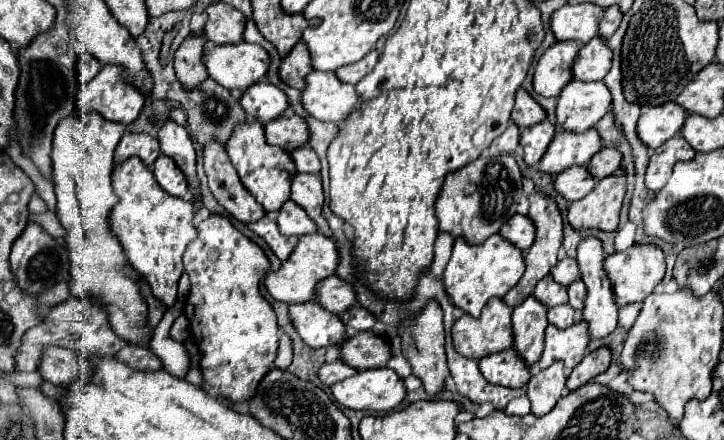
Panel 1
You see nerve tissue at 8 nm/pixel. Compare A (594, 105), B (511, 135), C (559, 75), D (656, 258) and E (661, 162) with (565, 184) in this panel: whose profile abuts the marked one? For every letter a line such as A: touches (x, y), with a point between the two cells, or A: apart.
A: apart
B: apart
C: apart
D: apart
E: apart

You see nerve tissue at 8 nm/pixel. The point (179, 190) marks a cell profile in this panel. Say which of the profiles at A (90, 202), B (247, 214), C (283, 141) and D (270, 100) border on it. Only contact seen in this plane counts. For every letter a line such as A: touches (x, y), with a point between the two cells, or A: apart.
A: apart
B: apart
C: apart
D: apart

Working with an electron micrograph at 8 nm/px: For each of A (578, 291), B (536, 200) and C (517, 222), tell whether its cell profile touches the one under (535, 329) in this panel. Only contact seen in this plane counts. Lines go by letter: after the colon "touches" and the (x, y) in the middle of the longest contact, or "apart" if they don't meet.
A: apart
B: touches (522, 300)
C: apart

